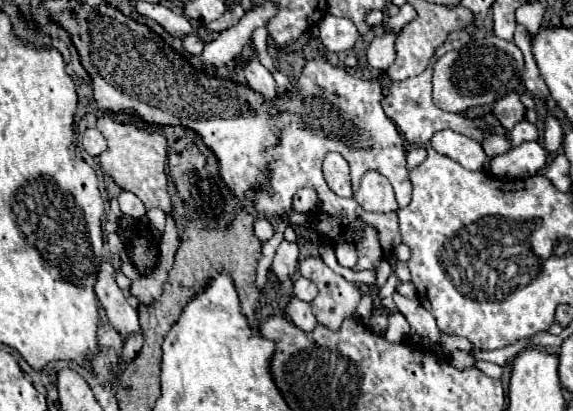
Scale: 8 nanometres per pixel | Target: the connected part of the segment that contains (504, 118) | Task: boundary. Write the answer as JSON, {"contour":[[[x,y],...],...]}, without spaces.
{"contour":[[[509,93],[509,95],[505,95],[503,99],[499,99],[499,101],[495,103],[493,113],[495,113],[495,117],[499,119],[499,123],[501,123],[507,131],[511,131],[519,121],[525,119],[525,115],[523,115],[523,113],[525,113],[525,107],[521,105],[521,99],[519,99],[517,93]]]}

